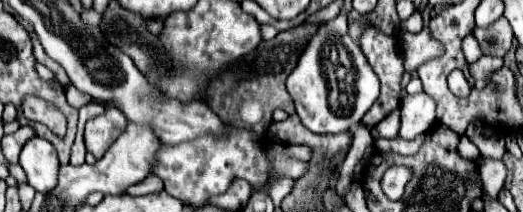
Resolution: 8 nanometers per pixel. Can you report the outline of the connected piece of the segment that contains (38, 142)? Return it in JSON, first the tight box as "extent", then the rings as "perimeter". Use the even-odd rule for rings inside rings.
{"extent":[20,137,58,193],"perimeter":[[[32,137],[26,141],[20,153],[20,165],[26,171],[28,185],[40,193],[48,193],[56,187],[58,181],[58,157],[54,145],[42,137]]]}

